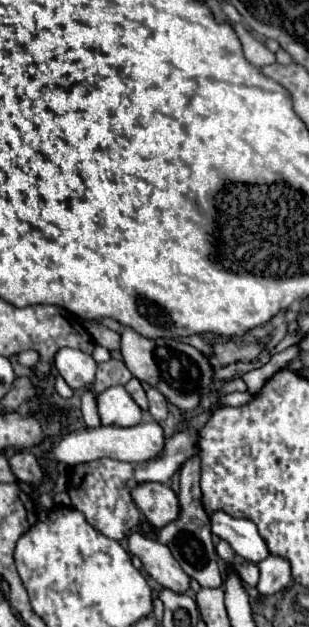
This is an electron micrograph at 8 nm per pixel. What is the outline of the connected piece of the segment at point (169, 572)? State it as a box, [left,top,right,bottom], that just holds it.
[127,532,189,594]

